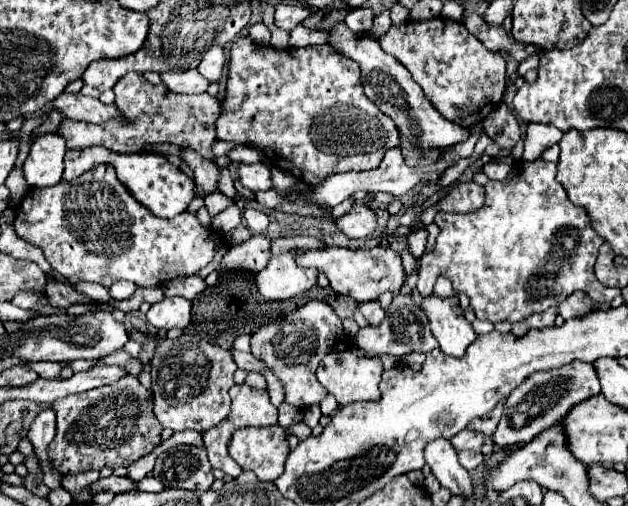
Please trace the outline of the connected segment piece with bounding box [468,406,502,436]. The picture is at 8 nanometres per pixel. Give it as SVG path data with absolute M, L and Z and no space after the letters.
M496 406L494 412L490 412L486 418L478 418L478 420L474 420L468 428L470 428L470 430L480 430L480 432L484 432L486 436L492 436L492 432L494 432L496 426L498 426L500 416L502 416L502 406Z

